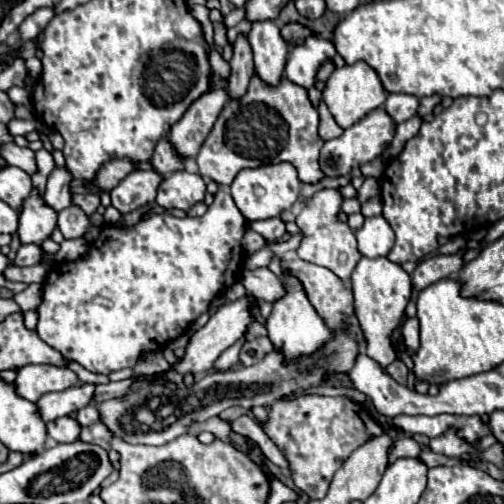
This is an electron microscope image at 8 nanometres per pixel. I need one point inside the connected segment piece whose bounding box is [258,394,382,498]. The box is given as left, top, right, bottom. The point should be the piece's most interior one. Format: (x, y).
(316, 434)

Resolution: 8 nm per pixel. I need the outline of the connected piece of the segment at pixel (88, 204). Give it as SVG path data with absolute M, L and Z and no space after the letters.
M74 194L74 196L72 196L72 204L80 206L80 208L84 210L84 214L90 218L90 216L96 212L96 208L100 206L100 198L96 198L94 194L84 194L84 196Z

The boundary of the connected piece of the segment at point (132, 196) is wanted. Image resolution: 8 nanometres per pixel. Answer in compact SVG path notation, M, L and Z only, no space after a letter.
M134 170L116 188L110 190L112 206L122 214L132 212L156 200L162 176L154 170Z

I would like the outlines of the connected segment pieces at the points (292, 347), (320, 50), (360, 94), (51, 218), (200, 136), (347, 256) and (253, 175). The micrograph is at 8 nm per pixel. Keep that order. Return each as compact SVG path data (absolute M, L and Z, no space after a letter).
M282 270L282 274L284 274L282 286L286 294L272 304L272 314L266 320L266 328L268 328L268 338L272 340L272 344L276 348L282 348L286 358L292 362L298 356L312 354L314 350L324 346L326 340L332 336L332 330L324 324L324 320L318 316L318 312L310 304L302 282L296 276L292 276L288 270Z
M310 36L304 44L292 46L286 64L286 78L302 88L310 88L316 82L316 70L326 58L334 58L336 48L330 40Z
M356 62L352 66L342 66L332 72L332 76L326 80L322 100L326 102L326 106L330 106L330 112L338 126L350 128L358 120L362 120L368 112L382 106L382 102L386 100L386 90L374 68L370 68L366 62Z
M32 190L22 208L24 210L18 220L18 234L22 244L42 244L56 228L58 214L42 202L42 196L38 196L36 190Z
M214 76L210 94L198 98L198 102L194 102L194 106L190 106L190 110L186 110L186 114L172 126L168 142L182 160L196 158L202 142L210 134L220 110L228 102L224 86L226 82L220 76Z
M320 190L310 198L310 202L296 216L296 224L304 232L304 240L296 252L298 252L298 258L312 262L316 266L328 268L340 280L350 282L350 274L362 256L356 248L356 238L350 226L340 224L336 218L340 212L340 204L342 204L342 196L338 194L338 190Z
M290 162L266 164L252 170L242 170L234 178L230 192L236 208L242 212L246 220L264 220L264 218L280 216L284 210L290 210L294 206L294 202L300 196L300 178Z

